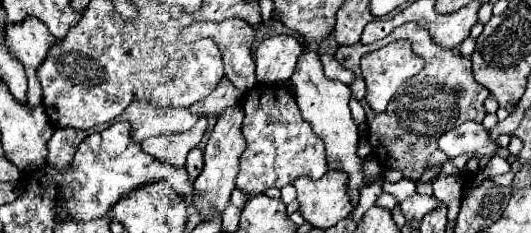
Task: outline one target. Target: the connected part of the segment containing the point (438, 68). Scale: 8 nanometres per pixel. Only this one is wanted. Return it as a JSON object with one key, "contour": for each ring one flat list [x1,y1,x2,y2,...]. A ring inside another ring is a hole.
{"contour":[[404,23,396,27,388,37,382,41,376,41,372,45,356,43,356,45,344,45,336,51,334,55,346,69,356,73,354,83,350,85,354,97,362,103,366,111,366,123,368,123,368,143,372,145,372,153,378,157,378,163,384,169,400,169,402,175,410,181,420,181,422,173,428,167,440,167,448,159,442,155,438,147,440,135,446,131,462,125,464,121,476,121,480,123,486,115,484,111,484,99,490,95,486,87,476,83,472,75,472,63,468,57,462,57,456,49,442,49,438,47,428,31,418,27,416,23],[396,39,410,39,412,41,412,51,418,53,424,59,424,69,406,81,404,93,398,93,386,107,384,113,376,113,372,107,366,105,366,81,362,79,360,71,360,59,362,55,378,49,380,45,388,45],[360,75,360,79,358,79],[408,145,412,147,412,153,408,153]]}

